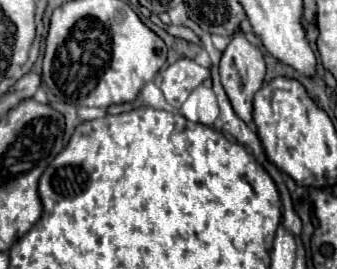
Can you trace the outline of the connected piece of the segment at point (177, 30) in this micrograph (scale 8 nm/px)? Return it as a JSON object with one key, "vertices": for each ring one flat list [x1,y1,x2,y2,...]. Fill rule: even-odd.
{"vertices":[[171,24,168,27,167,31,172,36,201,45,201,41,199,37,188,27,185,27,183,25,177,26,177,25]]}

